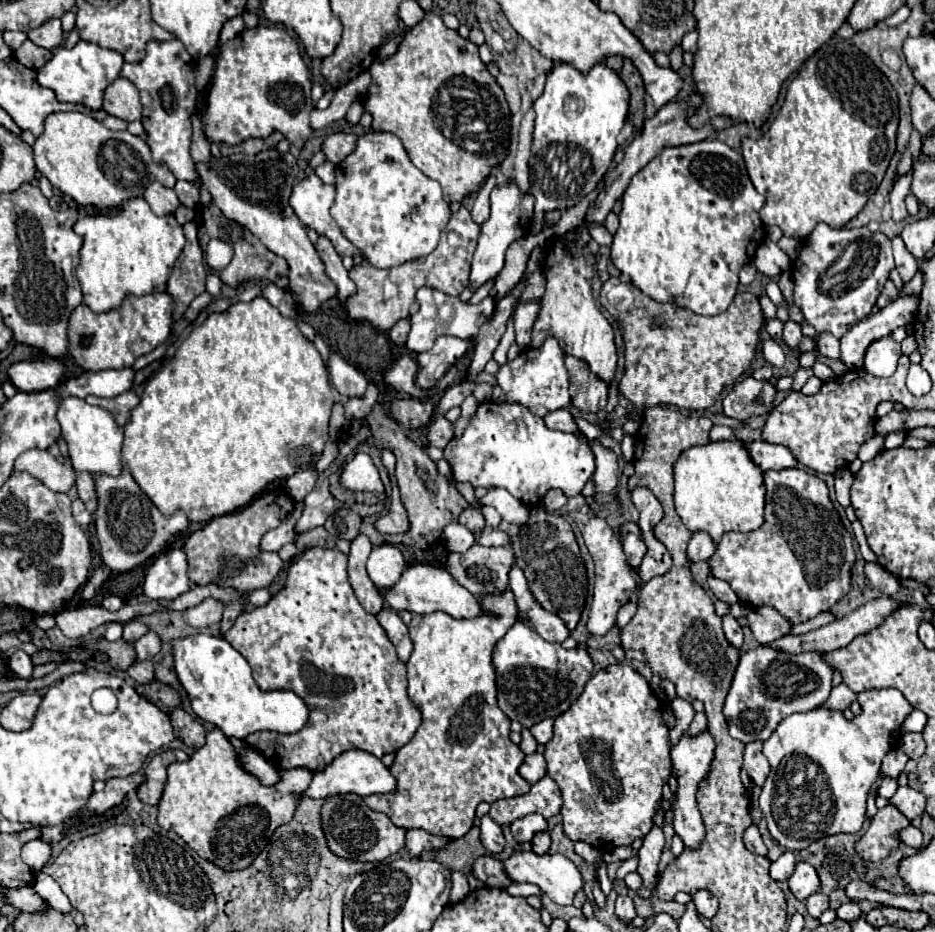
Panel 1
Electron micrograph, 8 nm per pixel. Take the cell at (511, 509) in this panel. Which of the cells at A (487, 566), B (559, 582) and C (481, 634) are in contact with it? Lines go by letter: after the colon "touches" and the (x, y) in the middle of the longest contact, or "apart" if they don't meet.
A: apart
B: touches (527, 519)
C: apart

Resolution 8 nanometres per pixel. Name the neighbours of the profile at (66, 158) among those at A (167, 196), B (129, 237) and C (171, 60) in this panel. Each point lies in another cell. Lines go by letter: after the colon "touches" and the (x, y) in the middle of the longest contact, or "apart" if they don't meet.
A: touches (150, 183)
B: touches (129, 199)
C: touches (153, 158)

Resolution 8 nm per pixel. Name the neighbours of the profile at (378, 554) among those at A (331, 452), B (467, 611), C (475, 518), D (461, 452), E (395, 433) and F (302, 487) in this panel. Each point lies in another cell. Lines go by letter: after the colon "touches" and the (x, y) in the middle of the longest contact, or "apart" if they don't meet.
A: apart
B: touches (395, 582)
C: apart
D: apart
E: touches (385, 543)
F: apart

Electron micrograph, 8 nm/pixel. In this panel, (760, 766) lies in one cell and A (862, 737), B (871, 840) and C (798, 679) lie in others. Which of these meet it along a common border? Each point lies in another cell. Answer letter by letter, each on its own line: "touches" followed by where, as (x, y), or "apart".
A: touches (767, 761)
B: apart
C: touches (754, 741)

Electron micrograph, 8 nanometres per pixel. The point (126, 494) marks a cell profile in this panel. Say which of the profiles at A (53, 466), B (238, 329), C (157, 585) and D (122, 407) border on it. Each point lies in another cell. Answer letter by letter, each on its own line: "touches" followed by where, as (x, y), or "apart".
A: apart
B: touches (151, 499)
C: touches (159, 554)
D: apart

